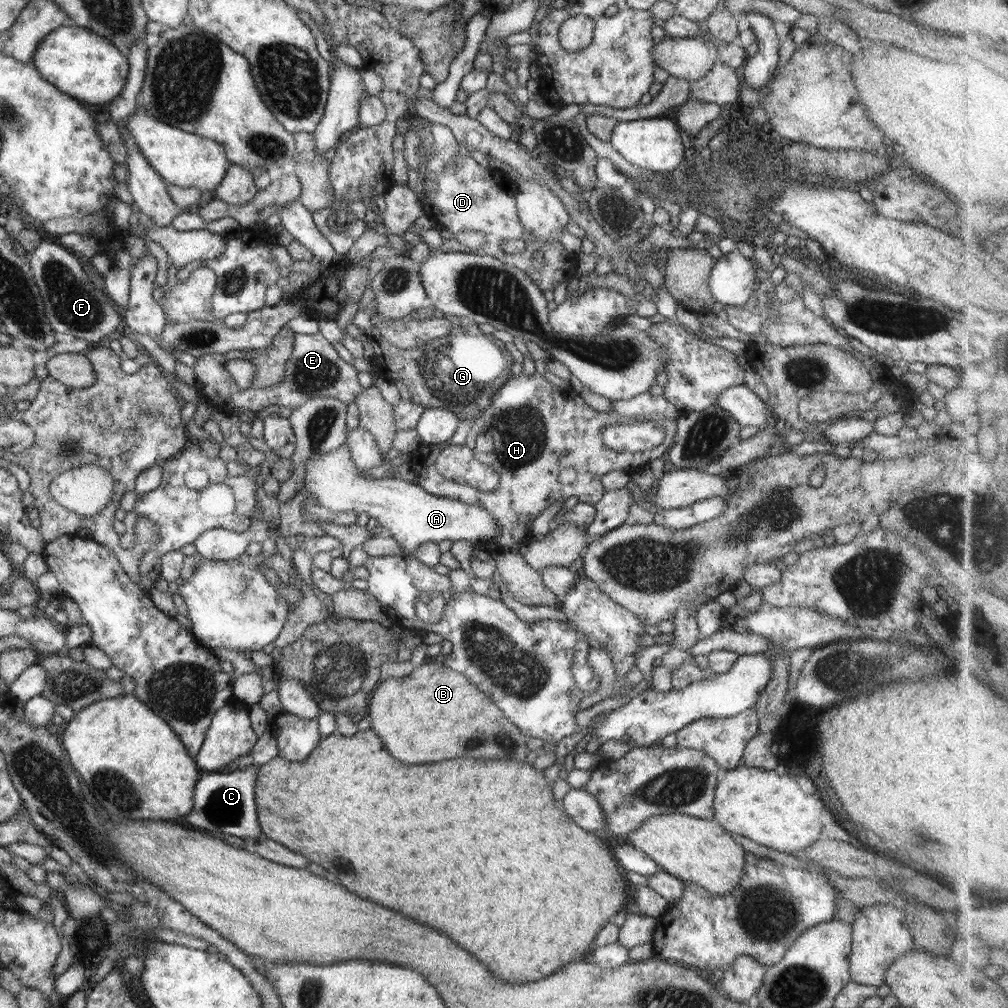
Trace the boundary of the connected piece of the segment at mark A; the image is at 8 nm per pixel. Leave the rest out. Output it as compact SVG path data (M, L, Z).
M344 443L331 453L318 453L307 460L304 477L304 489L309 496L313 497L324 508L330 511L331 515L338 512L355 510L358 514L366 512L370 518L376 518L379 526L383 526L390 537L394 537L406 551L412 553L415 548L426 542L439 543L442 540L471 540L474 545L485 544L485 540L493 540L499 533L499 526L495 523L492 515L479 504L464 504L456 499L442 498L432 495L423 490L419 485L412 484L399 477L393 478L384 474L375 473L372 478L365 478L360 475L359 468L352 460L349 446Z

